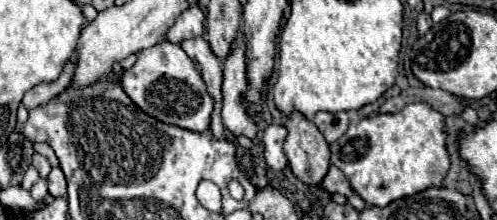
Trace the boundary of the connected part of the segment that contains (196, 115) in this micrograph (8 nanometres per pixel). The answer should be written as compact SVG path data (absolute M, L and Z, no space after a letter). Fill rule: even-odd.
M159 42L153 48L141 50L137 54L135 66L123 72L121 86L125 94L145 112L157 118L159 122L167 122L171 126L179 126L185 130L207 132L209 116L213 110L213 100L205 90L203 78L197 74L195 64L183 52L181 46L171 42Z

